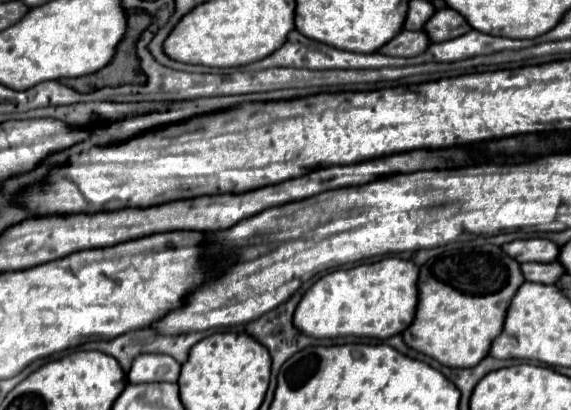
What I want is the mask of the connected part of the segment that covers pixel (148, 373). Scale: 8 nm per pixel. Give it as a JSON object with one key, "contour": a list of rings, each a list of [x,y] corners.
{"contour":[[[140,354],[130,372],[128,380],[138,382],[176,382],[180,376],[180,364],[166,354]]]}

